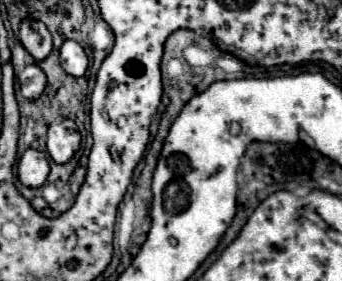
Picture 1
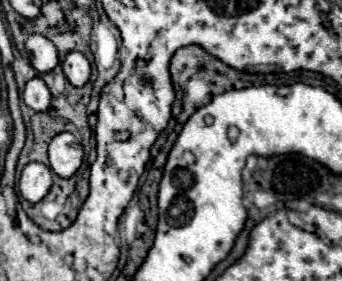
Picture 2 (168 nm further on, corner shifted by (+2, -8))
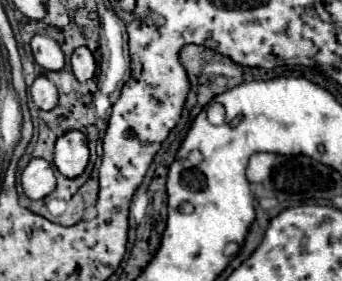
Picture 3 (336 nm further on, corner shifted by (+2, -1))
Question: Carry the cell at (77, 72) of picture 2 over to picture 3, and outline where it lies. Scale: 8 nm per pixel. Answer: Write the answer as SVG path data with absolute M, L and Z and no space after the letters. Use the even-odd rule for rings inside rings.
M87 47L75 49L75 53L71 55L71 67L73 67L77 81L91 79L95 75L95 59L93 59L91 51Z

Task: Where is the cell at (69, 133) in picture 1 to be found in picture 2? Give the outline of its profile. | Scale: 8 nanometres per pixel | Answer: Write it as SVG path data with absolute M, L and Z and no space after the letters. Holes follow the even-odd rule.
M71 132L57 134L49 144L49 164L61 178L71 178L83 162L83 146Z

